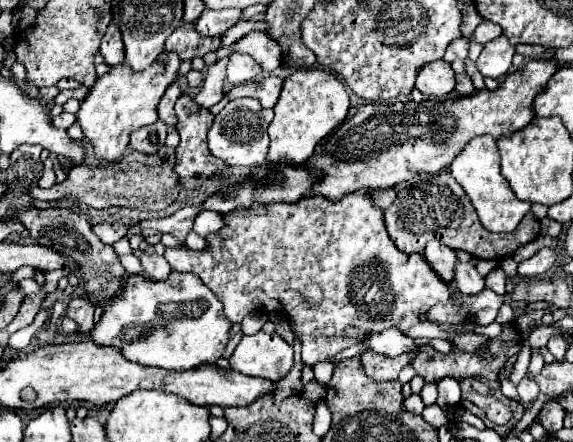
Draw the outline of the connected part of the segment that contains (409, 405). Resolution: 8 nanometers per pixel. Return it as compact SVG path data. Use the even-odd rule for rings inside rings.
M412 394L406 398L403 403L403 409L417 415L421 415L424 407L425 404L423 403L421 396L417 394Z

